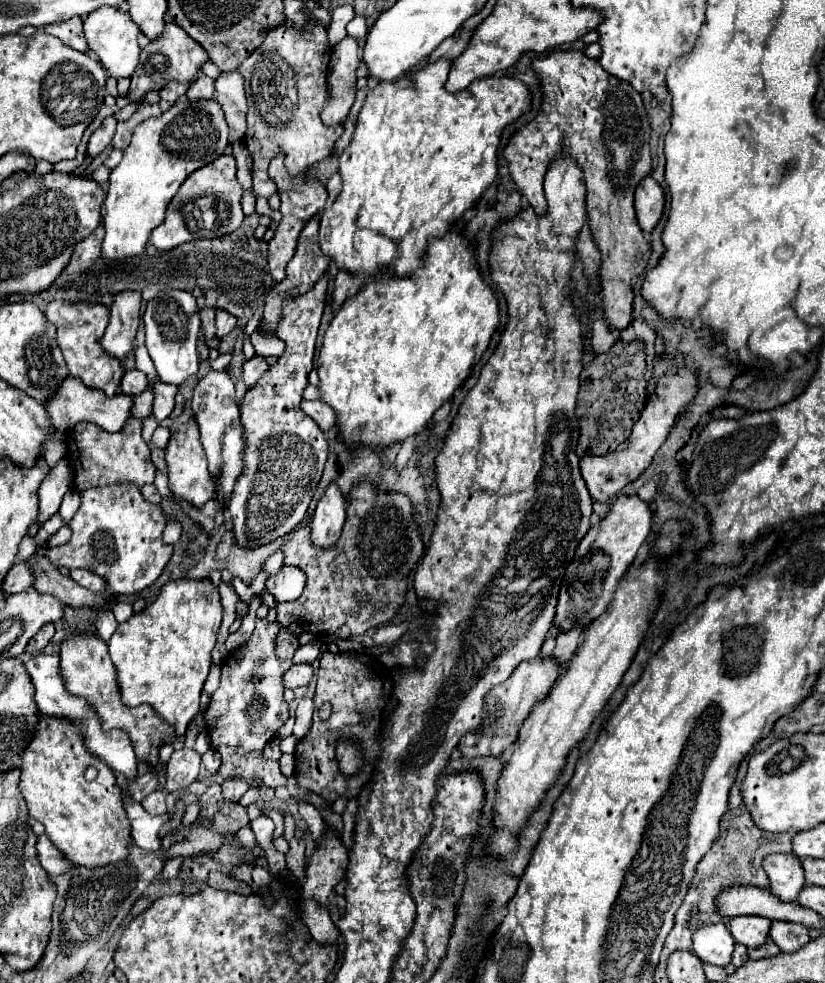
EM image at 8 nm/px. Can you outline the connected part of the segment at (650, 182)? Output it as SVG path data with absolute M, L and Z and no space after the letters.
M647 176L636 187L634 204L641 230L651 232L663 214L663 188L651 176Z

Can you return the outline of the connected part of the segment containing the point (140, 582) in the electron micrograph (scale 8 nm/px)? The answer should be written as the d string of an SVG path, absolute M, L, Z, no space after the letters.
M111 484L107 488L89 488L87 492L81 492L81 506L77 514L71 518L69 528L73 530L71 540L65 546L59 548L49 548L47 556L55 566L67 566L71 568L87 568L95 574L99 574L111 592L121 594L121 596L131 596L139 594L145 588L149 588L163 572L167 566L173 546L165 546L161 542L161 534L165 528L165 516L159 506L149 504L143 500L139 488L133 484Z

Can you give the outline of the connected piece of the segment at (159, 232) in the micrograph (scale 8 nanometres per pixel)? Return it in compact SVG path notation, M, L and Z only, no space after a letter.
M225 154L219 156L211 164L199 168L199 172L187 176L179 192L175 194L175 200L171 200L171 204L167 206L165 222L151 234L151 244L157 250L171 250L191 240L215 238L237 230L243 222L243 210L239 202L241 192L243 188L235 178L235 158Z

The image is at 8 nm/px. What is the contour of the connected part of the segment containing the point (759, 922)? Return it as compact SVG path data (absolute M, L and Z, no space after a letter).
M737 916L729 922L729 930L733 938L747 948L763 946L769 936L769 928L771 928L771 920L761 916Z

